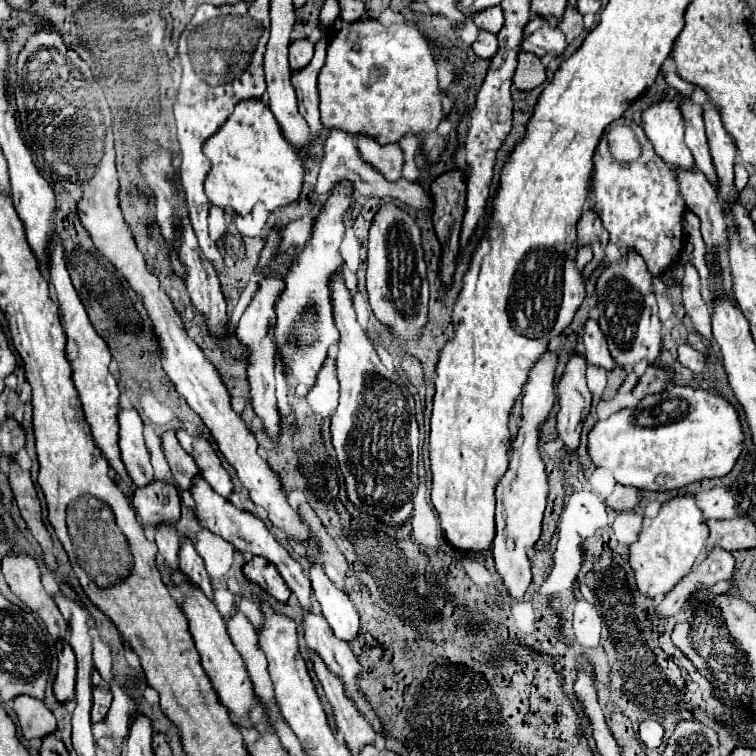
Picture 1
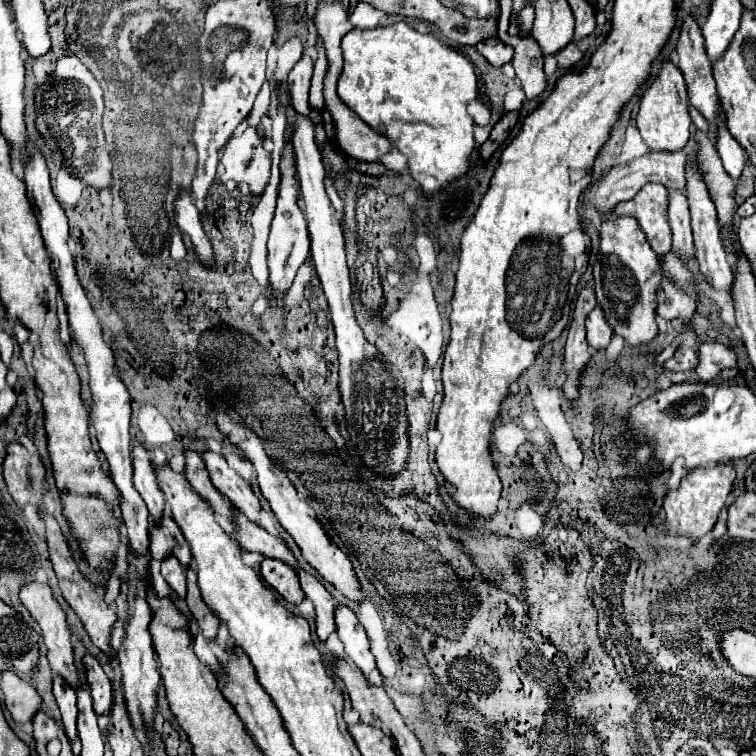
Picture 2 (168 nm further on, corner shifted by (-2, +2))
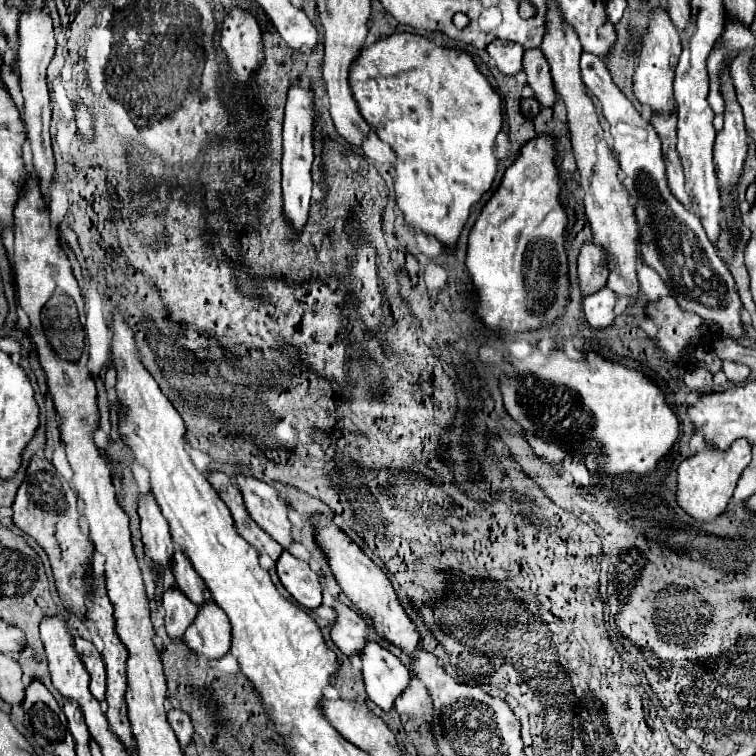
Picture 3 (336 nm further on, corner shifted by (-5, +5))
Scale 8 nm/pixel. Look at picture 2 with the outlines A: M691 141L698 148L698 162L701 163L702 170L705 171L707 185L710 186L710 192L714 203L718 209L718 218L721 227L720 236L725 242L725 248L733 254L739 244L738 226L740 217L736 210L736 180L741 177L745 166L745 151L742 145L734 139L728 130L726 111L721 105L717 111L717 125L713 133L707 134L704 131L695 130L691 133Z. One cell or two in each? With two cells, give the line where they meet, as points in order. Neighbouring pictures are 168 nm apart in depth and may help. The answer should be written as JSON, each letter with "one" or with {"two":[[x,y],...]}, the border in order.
{"A":{"two":[[709,134],[708,137],[714,145],[724,170],[735,180]]}}

